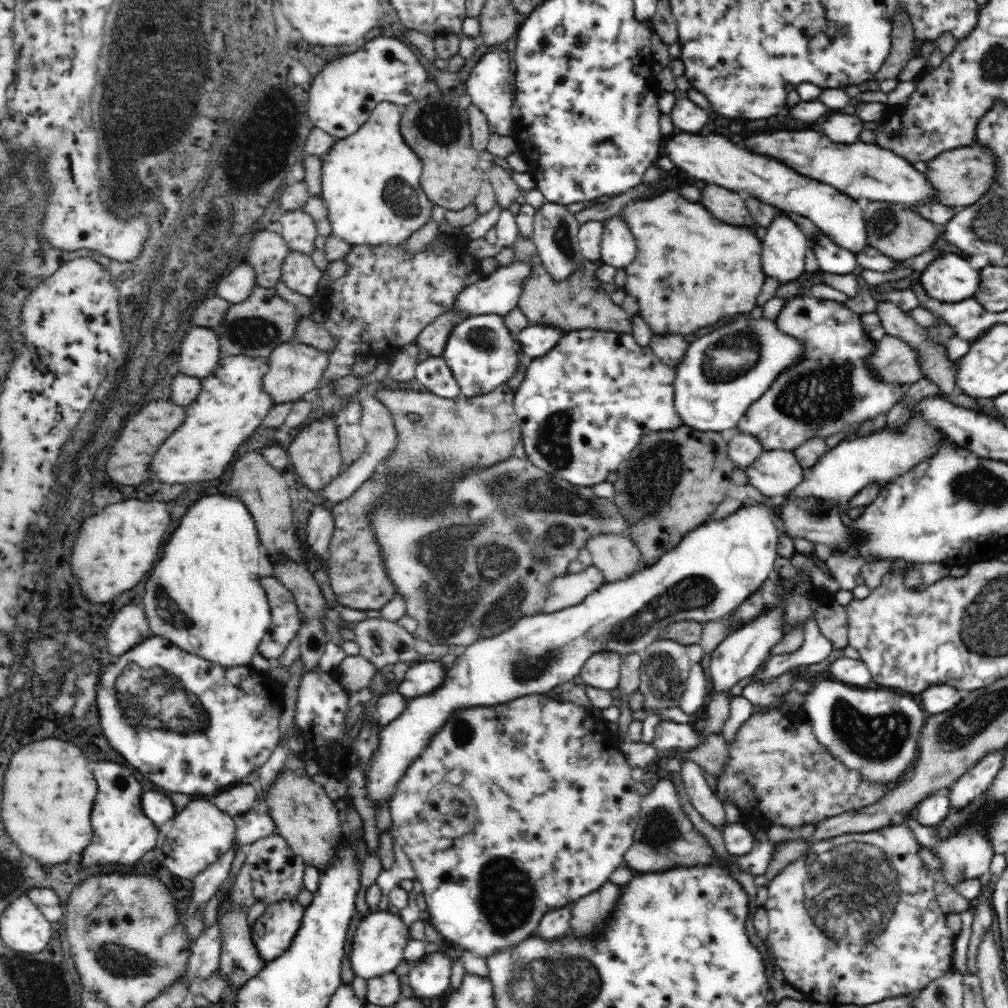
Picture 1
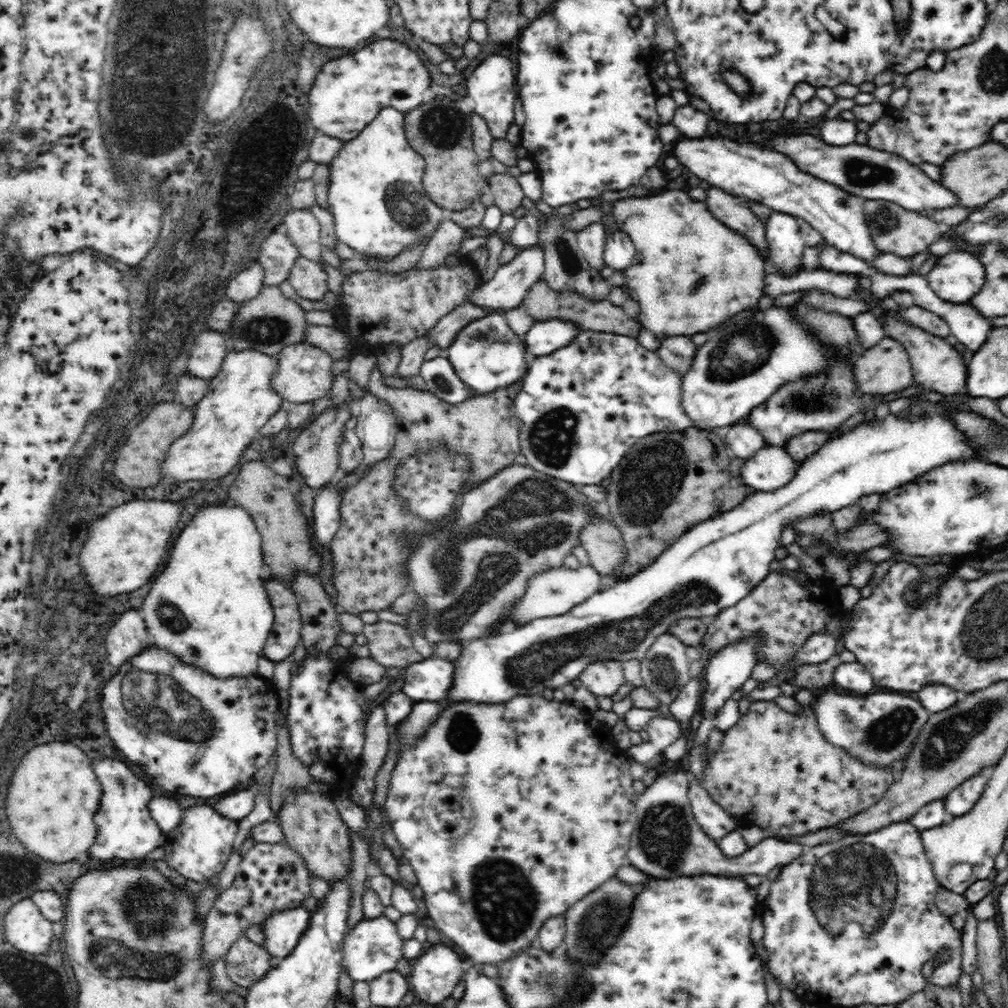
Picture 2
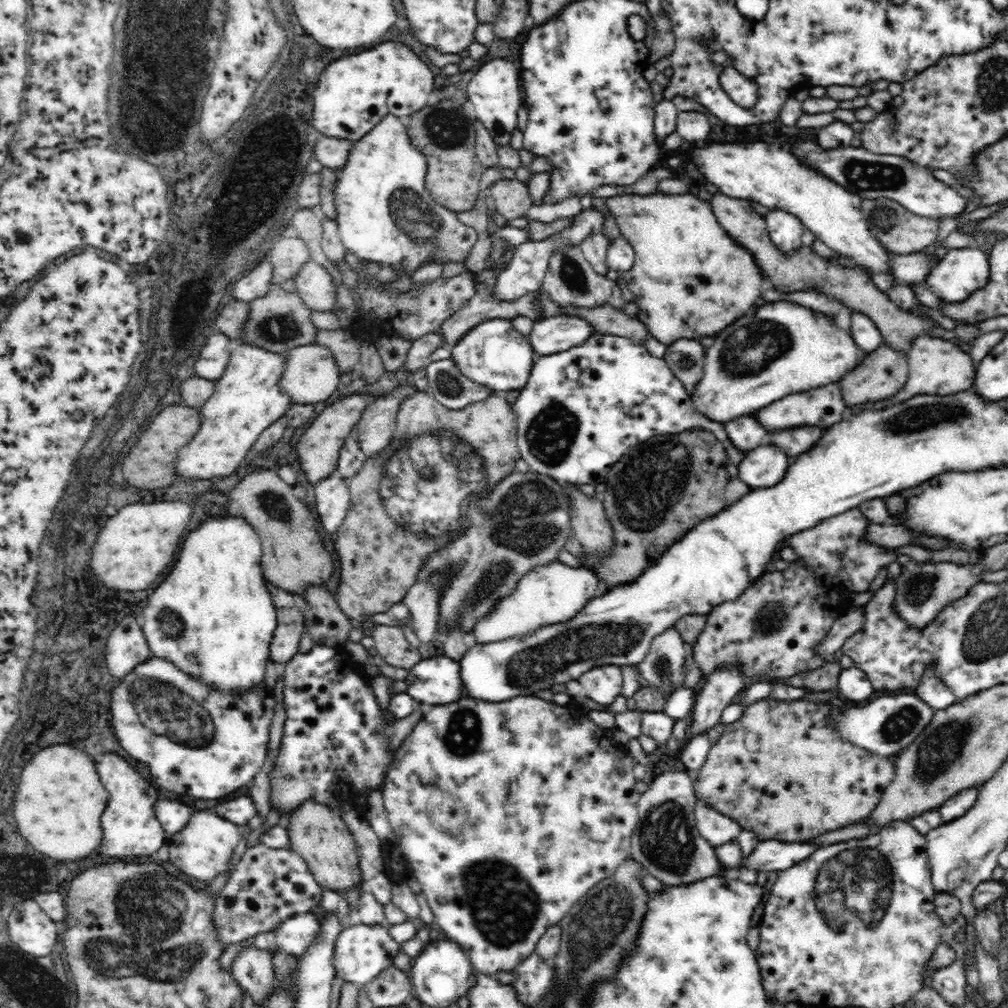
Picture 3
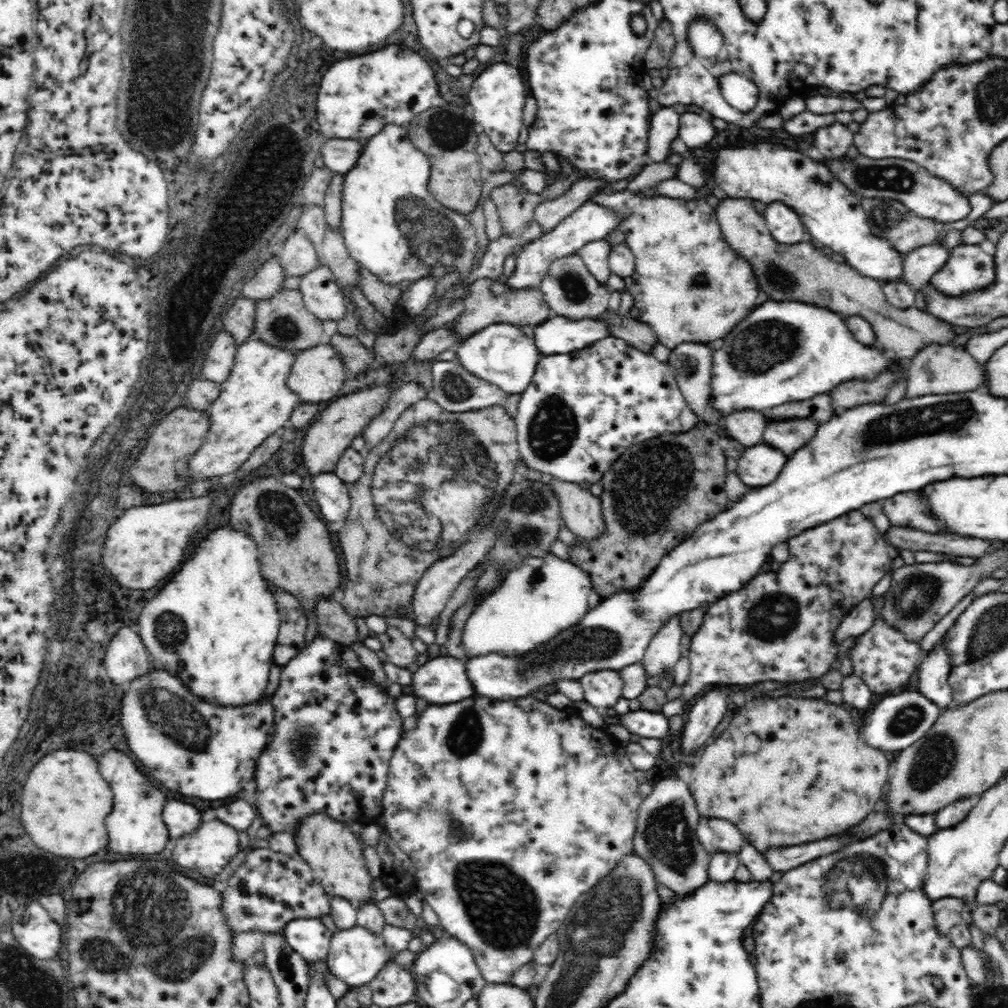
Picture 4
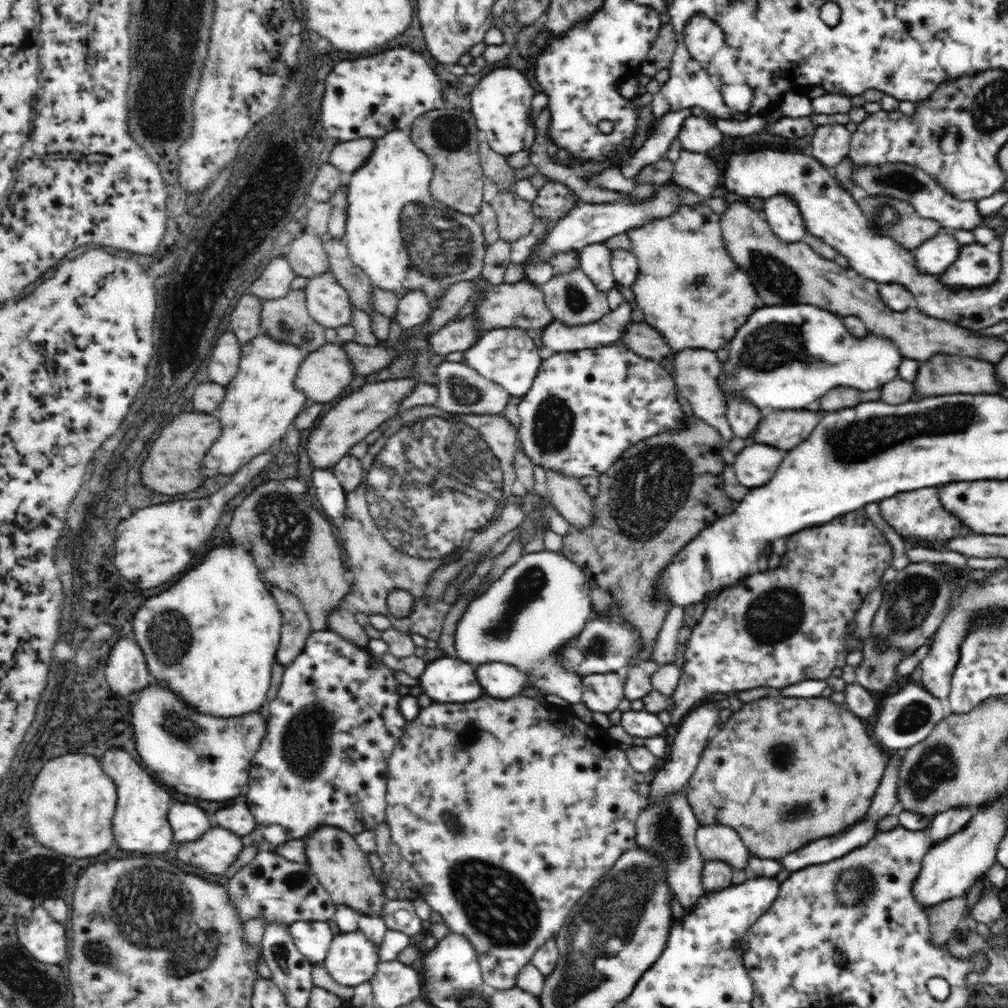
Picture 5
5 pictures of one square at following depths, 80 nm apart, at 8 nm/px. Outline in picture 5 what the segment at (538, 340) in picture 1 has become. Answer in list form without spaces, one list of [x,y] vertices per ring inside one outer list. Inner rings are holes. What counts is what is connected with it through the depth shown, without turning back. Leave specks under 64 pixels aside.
[[[625,300],[616,310],[611,310],[600,320],[587,325],[568,327],[554,320],[540,330],[542,342],[546,348],[558,353],[600,348],[611,345],[614,341],[621,342],[626,328],[632,324],[632,311],[632,305]]]

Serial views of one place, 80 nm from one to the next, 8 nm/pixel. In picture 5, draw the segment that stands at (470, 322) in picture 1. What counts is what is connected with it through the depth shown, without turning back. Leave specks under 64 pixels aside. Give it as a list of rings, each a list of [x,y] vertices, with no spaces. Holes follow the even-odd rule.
[[[497,328],[485,331],[463,353],[464,362],[470,368],[478,371],[485,379],[500,384],[510,395],[518,397],[523,397],[528,392],[544,360],[540,356],[540,349],[534,345],[532,338],[521,328]]]

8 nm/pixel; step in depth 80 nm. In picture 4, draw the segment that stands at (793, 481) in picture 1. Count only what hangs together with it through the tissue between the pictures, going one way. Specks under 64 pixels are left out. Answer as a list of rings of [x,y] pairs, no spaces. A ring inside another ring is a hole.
[[[760,442],[754,447],[745,448],[734,472],[746,486],[753,489],[768,486],[776,480],[786,463],[787,455],[784,456],[780,449]]]

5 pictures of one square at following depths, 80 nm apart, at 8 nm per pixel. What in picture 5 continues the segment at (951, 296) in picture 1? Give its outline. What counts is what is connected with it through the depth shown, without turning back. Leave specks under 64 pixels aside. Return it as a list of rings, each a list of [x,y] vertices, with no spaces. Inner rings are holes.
[[[962,245],[957,259],[939,278],[949,290],[960,287],[978,288],[996,282],[1000,276],[1000,253],[986,249],[986,245]]]

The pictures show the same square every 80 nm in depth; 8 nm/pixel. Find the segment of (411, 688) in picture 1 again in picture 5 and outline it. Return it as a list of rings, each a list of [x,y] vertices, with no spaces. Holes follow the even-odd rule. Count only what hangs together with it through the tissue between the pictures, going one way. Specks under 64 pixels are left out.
[[[445,655],[429,662],[419,680],[419,691],[428,694],[436,703],[468,702],[468,700],[478,700],[480,696],[484,696],[484,692],[480,692],[480,686],[476,684],[474,666],[462,662],[455,656]]]

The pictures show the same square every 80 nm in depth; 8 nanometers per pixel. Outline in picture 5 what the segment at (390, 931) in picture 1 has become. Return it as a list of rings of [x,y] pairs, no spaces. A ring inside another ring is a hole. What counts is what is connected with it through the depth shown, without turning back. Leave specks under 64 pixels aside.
[[[360,930],[341,932],[332,939],[322,963],[340,985],[355,987],[372,978],[380,963],[378,946]]]

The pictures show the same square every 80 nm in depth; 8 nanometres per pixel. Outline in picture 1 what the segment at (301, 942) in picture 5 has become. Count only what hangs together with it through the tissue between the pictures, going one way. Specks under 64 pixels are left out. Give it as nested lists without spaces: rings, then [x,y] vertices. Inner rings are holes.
[[[297,900],[269,904],[256,921],[251,937],[264,960],[274,960],[287,949],[299,931],[305,907]]]

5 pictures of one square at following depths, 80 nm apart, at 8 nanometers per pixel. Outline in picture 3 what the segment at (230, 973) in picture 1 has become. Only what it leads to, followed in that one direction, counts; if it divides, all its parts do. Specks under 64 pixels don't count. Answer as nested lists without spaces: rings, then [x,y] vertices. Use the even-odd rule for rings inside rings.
[[[256,947],[244,949],[234,960],[231,975],[244,992],[250,995],[254,1004],[264,1001],[275,984],[270,951]]]

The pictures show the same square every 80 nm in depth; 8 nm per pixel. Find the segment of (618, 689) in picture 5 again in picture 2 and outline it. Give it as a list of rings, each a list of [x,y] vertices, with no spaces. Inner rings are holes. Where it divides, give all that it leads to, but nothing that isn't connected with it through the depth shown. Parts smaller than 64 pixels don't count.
[[[612,659],[592,661],[578,680],[597,698],[611,698],[625,684],[624,668]]]

